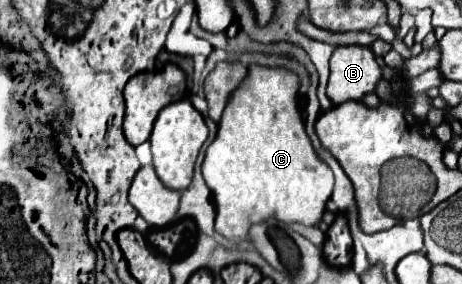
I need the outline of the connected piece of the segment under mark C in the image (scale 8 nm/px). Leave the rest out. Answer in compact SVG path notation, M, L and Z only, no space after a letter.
M249 65L245 83L237 87L237 91L229 97L229 103L219 121L217 137L207 147L201 165L205 183L209 185L215 199L215 229L229 239L247 239L249 227L269 217L285 223L299 221L303 225L315 225L323 217L325 203L333 191L333 171L327 167L325 161L319 159L305 131L299 107L299 87L299 75L285 67Z

